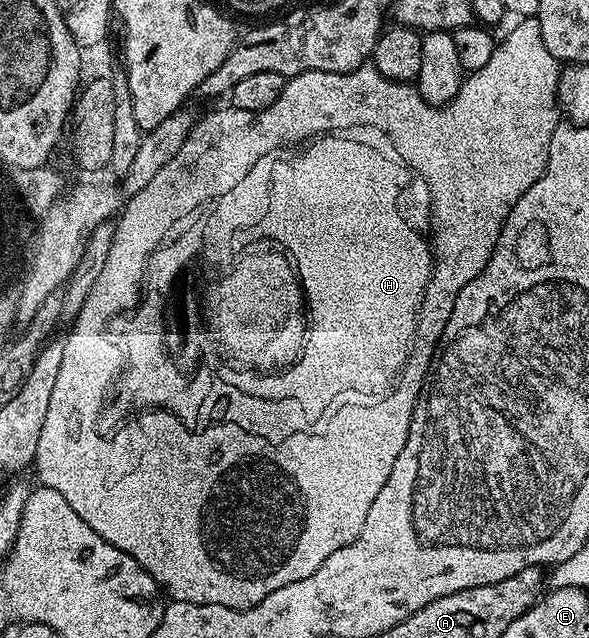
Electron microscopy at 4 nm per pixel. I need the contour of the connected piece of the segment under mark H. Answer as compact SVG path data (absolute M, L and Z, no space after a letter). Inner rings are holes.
M532 17L532 18L518 18L518 19L517 19L517 20L516 20L516 22L515 22L515 23L517 23L517 24L515 24L515 25L514 25L514 27L513 27L513 28L511 28L511 29L510 29L510 31L509 31L509 32L507 32L507 33L506 33L506 35L505 35L505 36L503 36L503 37L502 37L502 39L501 39L501 36L500 36L500 39L499 39L499 42L498 42L498 43L497 43L497 44L496 44L496 46L494 46L494 48L493 48L493 52L492 52L492 53L491 53L491 58L489 58L489 59L488 59L488 60L487 60L487 65L483 65L483 69L479 69L479 70L478 70L478 71L470 71L470 72L468 72L468 74L466 74L466 75L465 75L465 76L464 76L464 78L462 78L462 81L461 81L461 87L460 87L460 88L459 88L459 89L458 89L458 91L457 91L457 92L456 92L456 93L455 93L455 97L454 97L454 98L453 98L453 99L452 99L452 101L450 101L450 103L443 103L443 104L440 104L440 105L434 105L434 104L431 104L431 103L429 103L429 102L427 102L427 101L426 101L426 99L425 99L425 98L424 98L424 97L422 97L422 96L421 96L421 95L420 95L420 94L419 94L419 92L417 92L417 88L416 88L416 86L413 86L413 85L410 85L410 84L408 84L408 83L396 83L396 82L395 82L395 81L391 81L391 80L390 80L390 79L385 79L385 78L383 78L383 77L382 77L382 76L381 76L381 74L379 74L379 72L377 72L377 71L376 71L376 69L375 69L375 68L374 68L374 67L373 67L373 66L371 66L371 65L366 65L366 66L364 66L364 67L357 67L357 68L356 68L356 69L355 69L355 70L353 70L353 71L348 71L348 72L347 72L347 73L323 73L323 72L322 72L322 71L308 71L308 72L307 72L307 73L303 73L303 74L302 74L302 75L294 75L294 76L292 76L292 78L290 78L290 79L289 79L289 80L288 80L288 82L286 82L286 85L285 85L285 88L284 88L284 89L283 89L283 93L279 93L279 101L275 101L275 105L271 105L271 106L270 106L270 107L268 107L268 108L267 108L267 109L263 109L263 110L262 110L262 111L244 111L244 110L243 110L243 109L235 109L235 108L234 108L234 107L231 107L231 106L228 106L228 105L225 105L225 106L222 106L222 107L223 107L223 109L222 109L222 111L213 111L213 112L211 112L211 113L210 113L210 115L205 115L205 116L203 116L203 117L202 117L202 119L201 119L201 117L200 117L200 118L198 118L198 119L197 119L197 120L196 120L196 122L194 122L194 124L193 124L193 127L192 127L192 128L190 128L190 130L189 130L189 136L188 136L188 137L187 137L187 139L186 139L186 141L184 141L184 142L183 142L183 145L181 145L181 146L180 146L180 148L179 148L179 153L177 153L177 154L175 154L175 157L173 157L173 158L172 158L172 159L171 159L171 161L168 161L168 163L167 163L167 164L164 164L164 165L163 165L163 167L162 167L162 169L161 169L161 170L159 170L159 173L157 173L157 174L156 174L156 175L155 175L155 177L153 177L153 178L152 178L152 180L151 180L151 181L150 181L150 182L148 182L148 184L147 184L147 185L146 185L146 186L144 186L144 188L143 188L143 189L142 189L142 190L140 190L140 191L139 191L139 193L135 193L135 195L134 195L134 196L133 196L133 197L131 197L131 198L130 198L130 199L129 199L129 201L128 201L128 202L126 202L126 203L125 203L125 204L124 204L124 206L122 206L122 207L121 207L121 209L122 209L122 211L121 211L121 220L119 220L119 221L118 221L118 220L116 220L116 223L115 223L115 237L114 237L114 238L113 238L113 240L112 240L112 241L111 241L111 253L107 253L107 262L106 262L106 263L104 263L104 265L103 265L103 269L102 269L102 271L100 271L100 272L99 272L99 281L95 281L95 285L94 285L94 287L93 287L93 288L92 288L92 289L91 289L91 293L87 293L87 301L85 301L85 302L84 302L84 303L83 303L83 309L79 309L79 313L78 313L78 314L77 314L77 318L76 318L76 319L74 319L74 320L72 320L72 323L71 323L71 326L70 326L70 327L73 327L73 328L71 328L71 329L70 329L70 331L69 331L69 335L68 335L68 334L66 334L66 335L65 335L65 336L64 336L64 340L65 340L65 345L64 345L64 347L63 347L63 362L62 362L62 363L61 363L61 366L60 366L60 368L59 368L59 373L58 373L58 374L57 374L57 378L56 378L56 380L55 380L55 386L54 386L54 389L53 389L53 392L52 392L52 393L51 393L51 402L50 402L50 405L49 405L49 408L47 408L47 417L46 417L46 419L44 419L44 420L43 420L43 430L41 430L41 432L39 432L39 449L38 449L38 450L37 450L37 457L36 457L36 460L35 460L35 468L36 468L36 467L37 467L37 475L38 475L38 477L39 477L39 478L41 478L41 479L38 479L38 480L39 480L39 483L40 483L40 486L42 486L42 487L50 487L50 488L51 488L51 489L55 489L55 493L60 493L60 494L61 494L61 496L63 496L63 497L64 497L64 499L65 499L65 500L67 500L67 505L71 505L71 509L75 509L75 513L79 513L79 517L83 517L83 521L87 521L87 525L91 525L91 529L95 529L95 533L99 533L99 537L103 537L103 538L104 538L104 539L106 539L106 541L107 541L107 542L108 542L108 543L110 543L110 544L111 544L111 545L115 545L115 549L119 549L119 550L120 550L120 551L128 551L128 552L129 552L129 555L130 555L130 556L131 556L131 557L135 557L135 558L136 558L136 559L137 559L137 560L138 560L138 561L139 561L139 565L140 565L140 566L141 566L141 567L145 567L145 568L146 568L146 569L147 569L147 573L148 573L148 574L149 574L149 575L151 575L151 576L153 576L153 580L154 580L154 581L155 581L155 582L156 582L156 583L158 583L158 584L160 584L160 585L159 585L159 586L160 586L160 588L161 588L161 590L162 590L162 592L165 592L165 593L167 593L167 592L169 592L169 591L168 591L168 590L169 590L169 589L171 589L171 590L173 590L173 591L177 591L177 593L175 593L175 595L176 595L176 598L177 598L177 599L188 599L188 600L190 600L190 601L192 601L192 602L194 602L194 603L206 603L206 604L207 604L207 605L223 605L223 606L224 606L224 607L235 607L235 608L238 608L238 609L244 609L244 608L247 608L247 607L254 607L254 605L255 605L255 604L256 604L256 603L258 603L258 602L259 602L259 601L263 601L263 597L264 597L264 596L265 596L265 595L266 595L266 594L267 594L267 593L275 593L275 589L283 589L283 585L291 585L291 581L303 581L303 577L311 577L311 573L315 573L315 569L319 569L319 565L323 565L323 561L327 561L327 557L331 557L331 553L335 553L335 549L343 549L343 545L351 545L351 541L355 541L355 537L359 537L359 529L363 529L363 521L367 521L367 513L368 513L368 511L369 511L369 510L370 510L370 509L371 509L371 501L375 501L375 497L379 497L379 489L383 489L383 485L387 485L387 484L388 484L388 483L390 483L390 482L391 482L391 469L395 469L395 461L396 461L396 460L397 460L397 458L398 458L398 457L399 457L399 453L403 453L403 445L407 445L407 433L408 433L408 432L409 432L409 430L410 430L410 429L411 429L411 417L412 417L412 416L413 416L413 414L414 414L414 413L415 413L415 405L416 405L416 404L417 404L417 395L418 395L418 394L419 394L419 393L420 393L420 391L421 391L421 387L422 387L422 385L423 385L423 384L424 384L424 383L425 383L425 375L426 375L426 374L427 374L427 373L428 373L428 371L429 371L429 362L431 362L431 361L432 361L432 360L433 360L433 355L434 355L434 353L436 353L436 351L437 351L437 343L438 343L438 341L439 341L439 340L440 340L440 339L441 339L441 338L442 338L442 337L443 337L443 329L447 329L447 321L451 321L451 313L452 313L452 312L453 312L453 310L454 310L454 309L455 309L455 297L459 297L459 289L463 289L463 285L467 285L467 281L475 281L475 277L479 277L479 273L483 273L483 269L484 269L484 268L485 268L485 266L486 266L486 265L487 265L487 261L488 261L488 260L489 260L489 258L490 258L490 257L491 257L491 253L492 253L492 252L493 252L493 250L494 250L494 249L495 249L495 245L496 245L496 244L497 244L497 242L498 242L498 241L499 241L499 237L500 237L500 236L501 236L501 230L502 230L502 229L503 229L503 225L504 225L504 224L505 224L505 222L506 222L506 221L507 221L507 217L508 217L508 216L509 216L509 214L510 214L510 213L511 213L511 209L512 209L512 208L513 208L513 206L515 206L515 204L516 204L516 203L517 203L517 202L518 202L518 201L519 201L519 197L523 197L523 193L527 193L527 189L531 189L531 185L535 185L535 181L539 181L539 177L540 177L540 176L541 176L541 175L542 175L542 173L543 173L543 172L545 172L545 166L546 166L546 165L547 165L547 153L548 153L548 152L549 152L549 146L550 146L550 145L551 145L551 137L552 137L552 136L553 136L553 134L554 134L554 133L555 133L555 129L556 129L556 128L557 128L557 127L558 127L558 125L559 125L559 83L558 83L558 80L560 80L560 78L561 78L561 72L562 72L562 70L563 70L563 67L562 67L562 64L561 64L561 63L560 63L560 62L559 62L559 61L558 61L558 59L556 59L556 58L555 58L555 57L551 57L551 53L547 53L547 45L543 45L543 33L542 33L542 32L541 32L541 30L540 30L540 29L539 29L539 21L538 21L538 20L537 20L537 19L536 19L536 18L535 18L535 17ZM441 203L445 203L445 215L446 215L446 217L447 217L447 218L449 218L449 220L447 220L447 221L446 221L446 223L445 223L445 228L443 228L443 229L442 229L442 231L441 231ZM261 255L277 255L277 259L281 259L281 263L285 263L285 267L289 267L289 275L297 275L297 279L298 279L298 281L299 281L299 282L301 282L301 288L300 288L300 289L298 289L298 291L217 291L217 287L221 287L221 283L225 283L225 279L229 279L229 275L233 275L233 271L237 271L237 267L241 267L241 266L243 266L243 265L244 265L244 264L245 264L245 263L249 263L249 259L261 259ZM141 419L149 419L149 423L145 423L145 431L141 431L141 439L133 439L133 427L141 427ZM117 435L129 435L129 439L125 439L125 443L121 443L121 439L117 439Z

